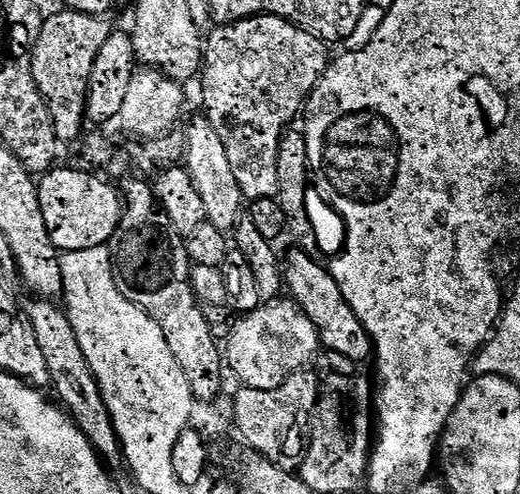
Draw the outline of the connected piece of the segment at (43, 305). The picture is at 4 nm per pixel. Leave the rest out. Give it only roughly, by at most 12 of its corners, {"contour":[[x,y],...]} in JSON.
{"contour":[[52,301],[23,314],[61,397],[106,467],[123,451],[68,314]]}

